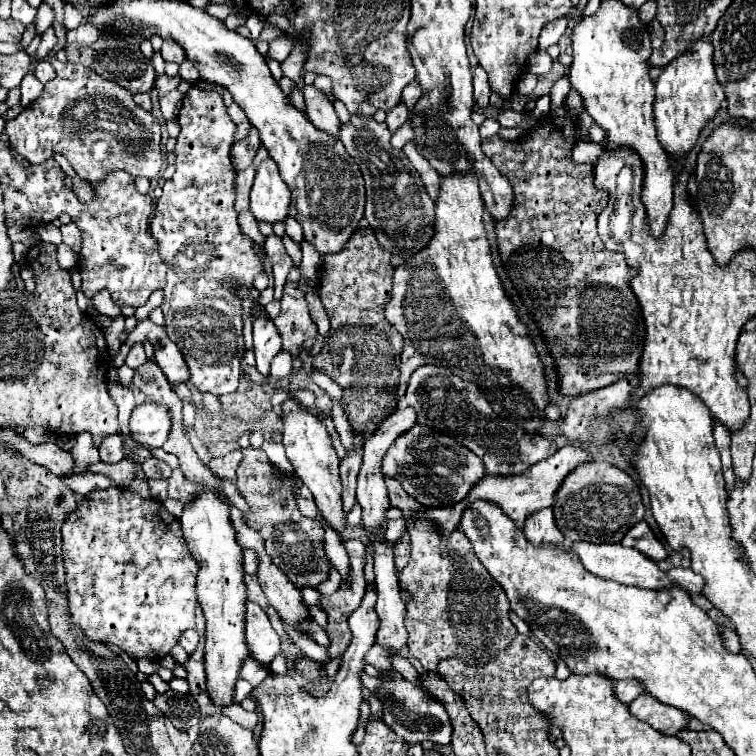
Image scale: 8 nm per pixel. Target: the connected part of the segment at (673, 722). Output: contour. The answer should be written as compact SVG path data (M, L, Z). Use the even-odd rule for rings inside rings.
M647 693L637 697L637 701L629 705L629 709L637 719L647 721L651 727L655 727L657 731L665 735L677 735L681 729L687 729L689 719L691 719L689 713L669 707Z

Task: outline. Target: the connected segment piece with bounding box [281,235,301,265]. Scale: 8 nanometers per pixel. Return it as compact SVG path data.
M283 235L283 237L281 237L281 241L283 241L283 245L285 245L287 253L293 257L293 263L295 263L295 265L299 265L299 263L301 263L301 247L299 247L293 239L289 239L289 235Z

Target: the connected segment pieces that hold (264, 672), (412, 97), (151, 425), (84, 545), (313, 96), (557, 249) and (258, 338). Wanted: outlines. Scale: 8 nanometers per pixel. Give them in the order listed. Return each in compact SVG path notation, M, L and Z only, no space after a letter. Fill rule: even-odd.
M253 657L247 659L247 673L245 673L245 665L243 665L243 679L249 681L253 687L257 687L267 675L269 675L269 669L267 667L253 667L253 665L261 665L259 661L255 661Z
M411 81L405 89L403 89L403 103L413 109L413 105L417 103L417 97L421 97L421 89L417 89L417 83Z
M157 403L137 405L129 421L131 437L147 447L163 447L171 429L169 409Z
M125 487L95 489L85 495L67 517L61 537L71 621L83 629L89 639L113 643L133 659L161 659L179 641L185 629L195 627L197 561L193 561L181 537L177 517L171 515L161 501L145 499Z
M303 87L303 97L305 97L305 113L307 113L309 121L317 129L337 137L337 129L339 129L341 121L337 119L329 97L317 87Z
M571 89L565 99L565 115L559 117L549 113L539 121L537 129L527 131L515 141L507 141L499 135L481 141L483 153L511 181L515 191L511 217L495 223L501 261L523 303L537 321L541 335L547 339L547 347L559 367L559 385L563 395L583 395L611 385L625 375L637 373L645 347L645 321L641 305L629 289L629 281L637 275L637 269L629 267L621 253L607 251L597 233L597 219L609 201L609 193L593 185L593 163L575 163L571 155L577 143L575 131L579 129L579 115L585 111L581 99L583 97L577 89Z
M261 311L253 323L253 347L257 359L255 367L263 377L267 377L273 357L281 351L281 335L277 333L275 325L263 317Z

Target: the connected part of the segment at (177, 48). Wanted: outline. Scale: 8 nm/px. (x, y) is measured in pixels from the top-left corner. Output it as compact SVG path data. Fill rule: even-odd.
M171 37L163 39L161 55L163 55L165 61L175 61L175 63L181 63L181 61L185 59L185 51L183 51L181 45L179 45L175 39L171 39Z

